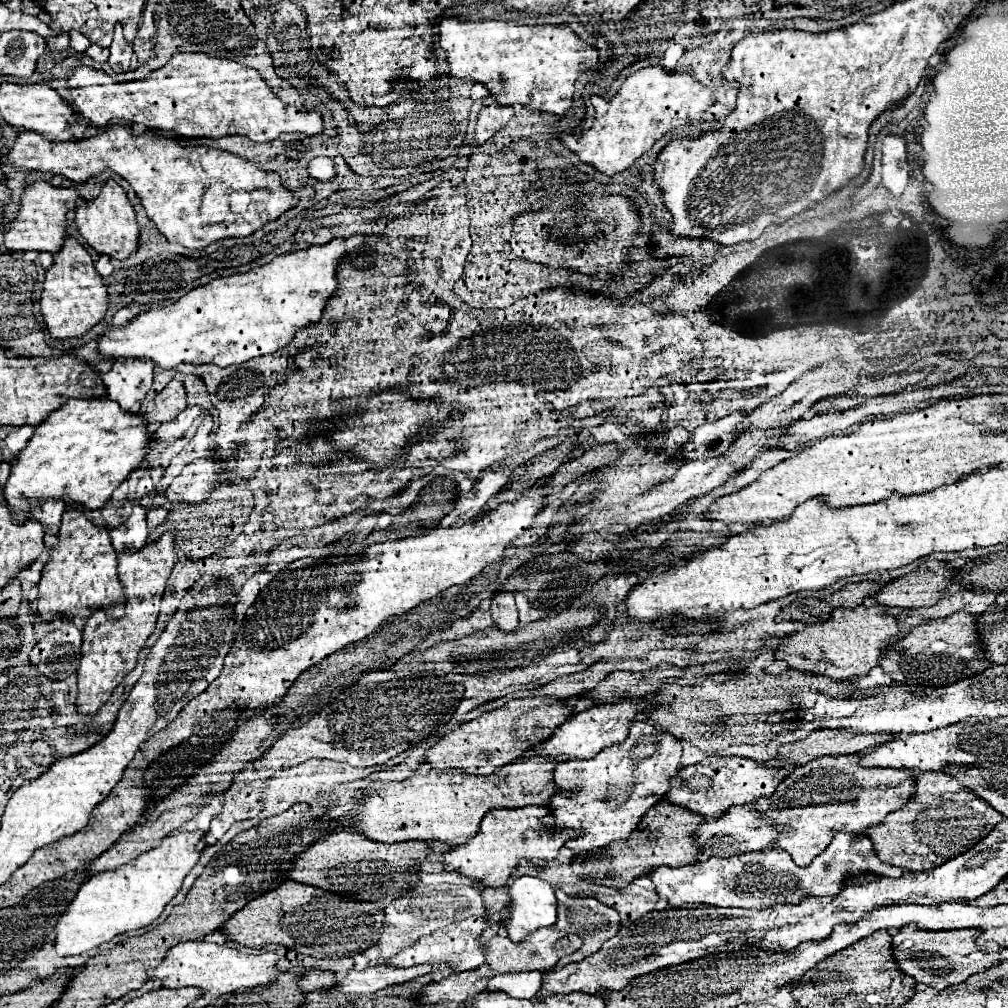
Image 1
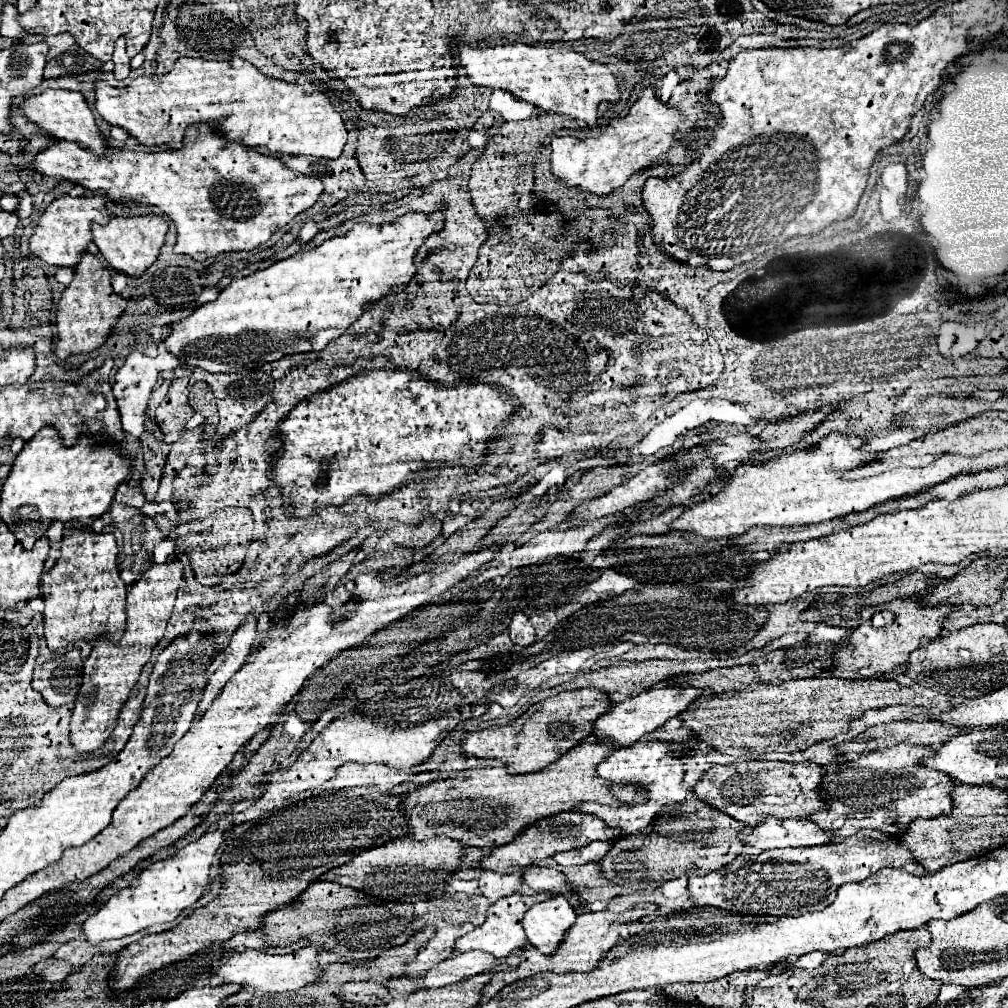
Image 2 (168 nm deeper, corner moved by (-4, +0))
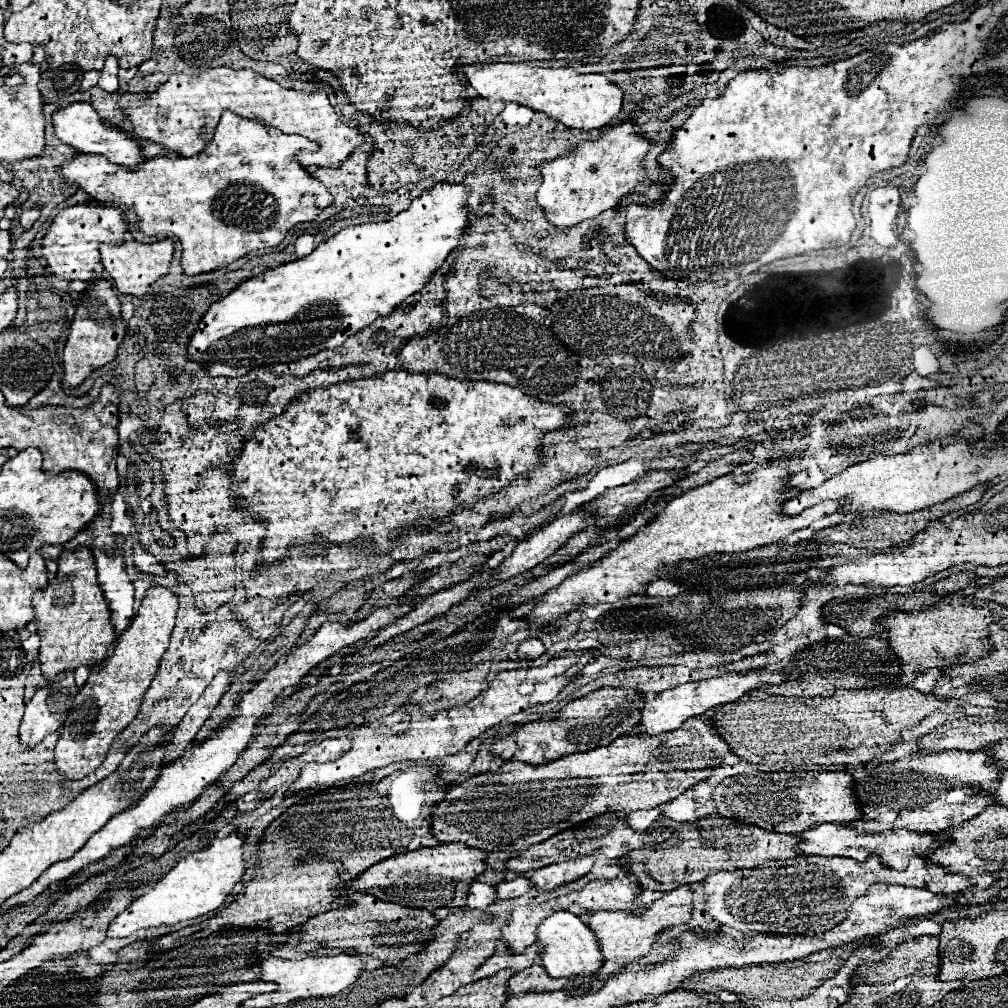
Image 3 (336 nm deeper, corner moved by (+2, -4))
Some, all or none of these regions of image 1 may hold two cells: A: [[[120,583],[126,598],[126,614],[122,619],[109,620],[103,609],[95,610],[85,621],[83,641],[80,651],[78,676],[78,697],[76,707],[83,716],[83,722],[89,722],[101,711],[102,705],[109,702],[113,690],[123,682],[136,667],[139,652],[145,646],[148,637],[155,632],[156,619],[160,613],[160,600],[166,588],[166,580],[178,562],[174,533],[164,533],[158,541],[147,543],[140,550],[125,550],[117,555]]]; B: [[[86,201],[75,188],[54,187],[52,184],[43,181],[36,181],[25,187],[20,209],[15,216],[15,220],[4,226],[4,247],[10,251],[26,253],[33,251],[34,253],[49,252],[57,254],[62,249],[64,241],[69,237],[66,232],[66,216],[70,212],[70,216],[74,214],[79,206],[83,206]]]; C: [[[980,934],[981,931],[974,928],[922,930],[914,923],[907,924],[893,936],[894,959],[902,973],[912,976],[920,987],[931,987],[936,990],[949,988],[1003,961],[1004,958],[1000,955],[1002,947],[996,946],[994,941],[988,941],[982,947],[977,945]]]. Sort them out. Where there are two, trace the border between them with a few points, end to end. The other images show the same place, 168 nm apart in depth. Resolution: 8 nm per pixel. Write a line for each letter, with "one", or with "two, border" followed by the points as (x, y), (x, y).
A: one
B: one
C: one

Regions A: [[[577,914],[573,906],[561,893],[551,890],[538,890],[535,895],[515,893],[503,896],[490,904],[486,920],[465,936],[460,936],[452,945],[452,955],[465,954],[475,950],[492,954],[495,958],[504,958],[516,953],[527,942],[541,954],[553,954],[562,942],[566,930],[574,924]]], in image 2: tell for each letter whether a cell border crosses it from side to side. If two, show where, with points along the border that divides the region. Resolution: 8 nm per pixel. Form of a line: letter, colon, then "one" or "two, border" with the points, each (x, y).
A: two, border (556, 894), (535, 902), (525, 912), (521, 925), (525, 938), (528, 941)

